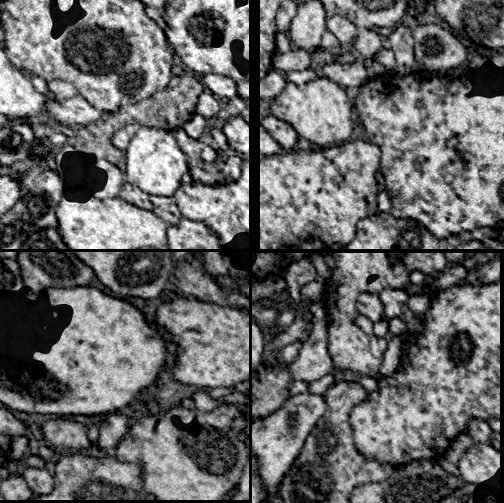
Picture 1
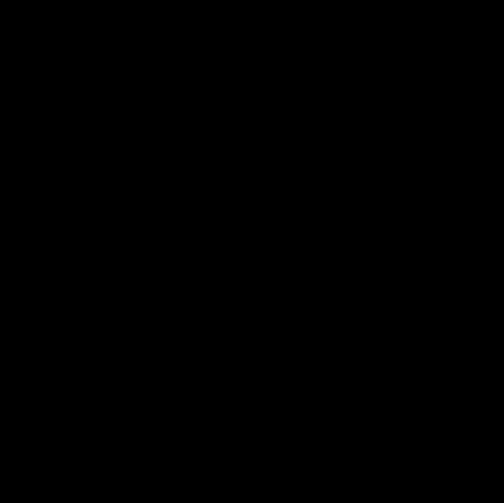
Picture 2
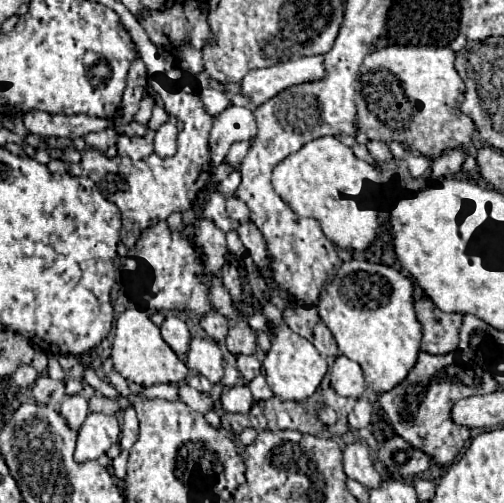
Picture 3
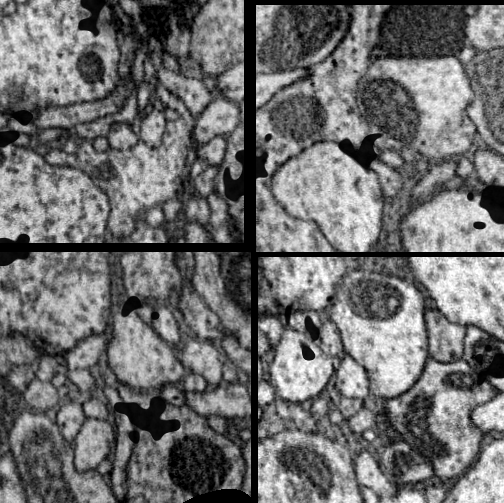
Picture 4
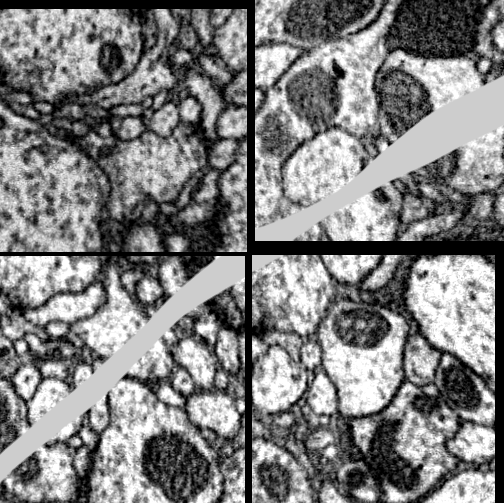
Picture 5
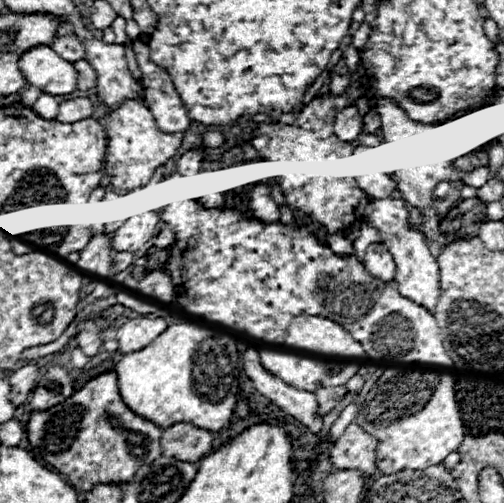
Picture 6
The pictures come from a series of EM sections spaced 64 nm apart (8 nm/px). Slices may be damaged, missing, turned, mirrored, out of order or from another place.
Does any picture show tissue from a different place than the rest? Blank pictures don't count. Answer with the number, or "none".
none

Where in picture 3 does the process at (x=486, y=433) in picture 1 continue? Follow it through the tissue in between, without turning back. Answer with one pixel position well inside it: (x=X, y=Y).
(x=131, y=0)

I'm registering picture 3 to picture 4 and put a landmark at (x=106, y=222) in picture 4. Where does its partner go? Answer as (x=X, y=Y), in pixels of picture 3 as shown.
(x=117, y=235)

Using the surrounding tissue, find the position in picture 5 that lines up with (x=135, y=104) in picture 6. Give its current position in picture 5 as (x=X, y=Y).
(x=80, y=328)

